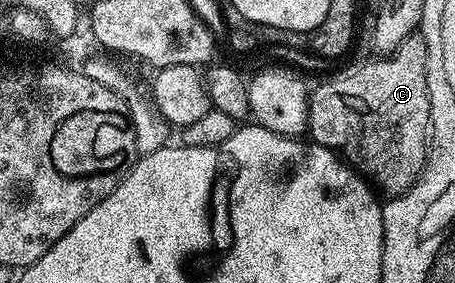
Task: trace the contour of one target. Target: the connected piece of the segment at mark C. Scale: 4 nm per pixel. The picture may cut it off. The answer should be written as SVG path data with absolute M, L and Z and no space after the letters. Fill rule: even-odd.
M414 32L407 40L403 40L403 44L396 46L393 53L374 59L374 62L365 62L354 70L341 70L326 82L312 87L307 130L310 135L313 133L312 141L316 145L336 152L378 191L386 190L386 195L396 196L413 187L425 169L425 159L431 145L431 104L427 84L429 53L425 39L420 33Z

